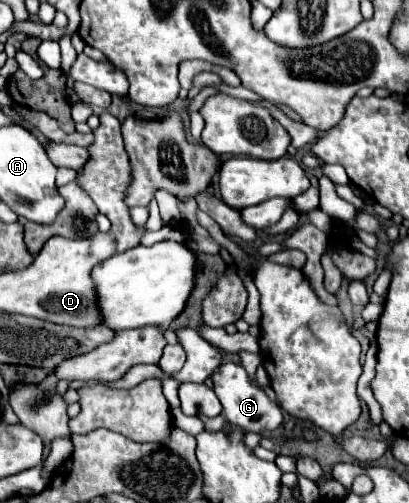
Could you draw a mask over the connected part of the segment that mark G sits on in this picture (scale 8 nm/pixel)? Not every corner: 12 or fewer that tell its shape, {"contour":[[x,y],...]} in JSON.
{"contour":[[241,364],[213,372],[213,390],[231,426],[273,432],[283,410]]}

